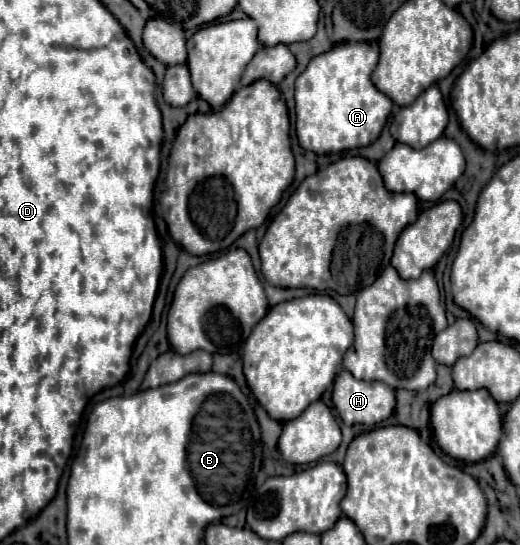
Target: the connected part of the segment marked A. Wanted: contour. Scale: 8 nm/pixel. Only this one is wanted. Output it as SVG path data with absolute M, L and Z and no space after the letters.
M338 43L338 45L332 47L330 51L314 57L314 59L310 61L310 65L306 67L306 71L296 79L296 93L294 93L294 97L296 97L296 135L298 135L298 141L300 141L300 145L302 145L304 149L314 151L316 155L330 155L330 153L340 153L340 151L346 151L346 149L366 147L366 145L374 143L374 141L380 137L380 133L382 133L382 129L384 129L384 125L386 125L386 121L388 121L388 115L390 115L390 111L392 111L392 101L390 101L384 93L380 93L380 91L372 85L372 81L370 81L370 75L372 75L372 71L374 71L376 63L378 63L378 45L376 45L376 43Z

